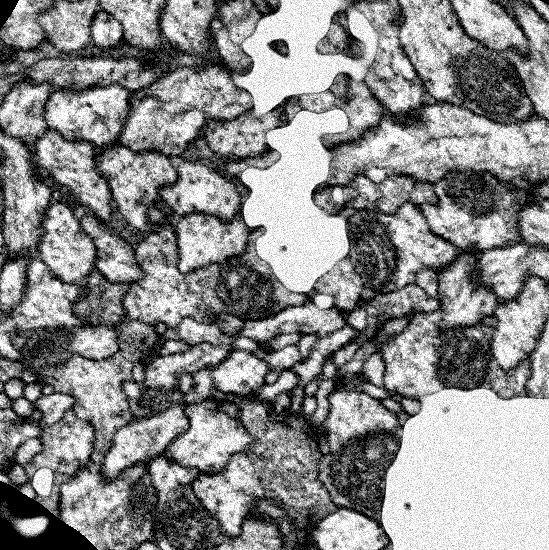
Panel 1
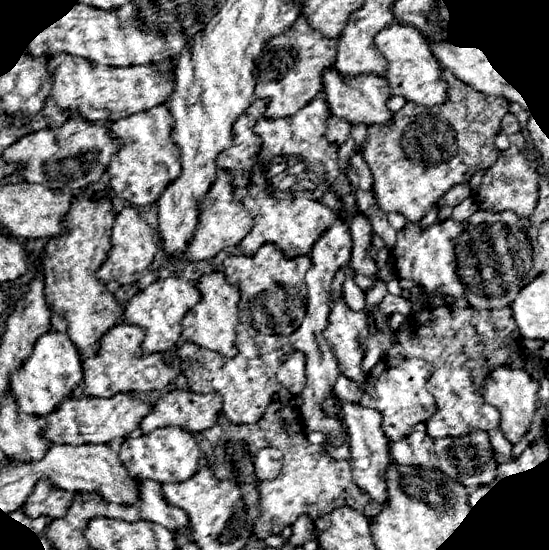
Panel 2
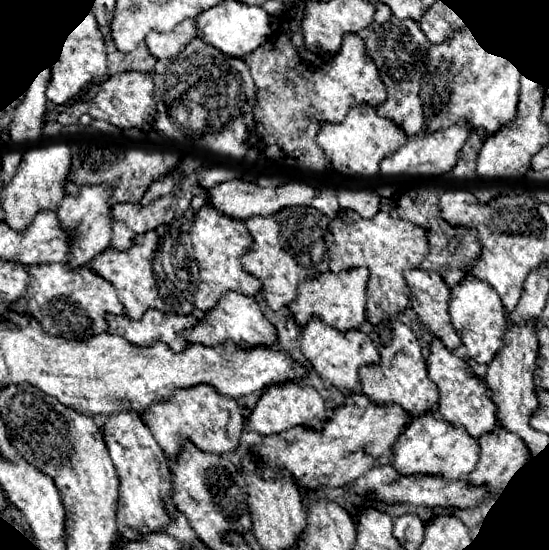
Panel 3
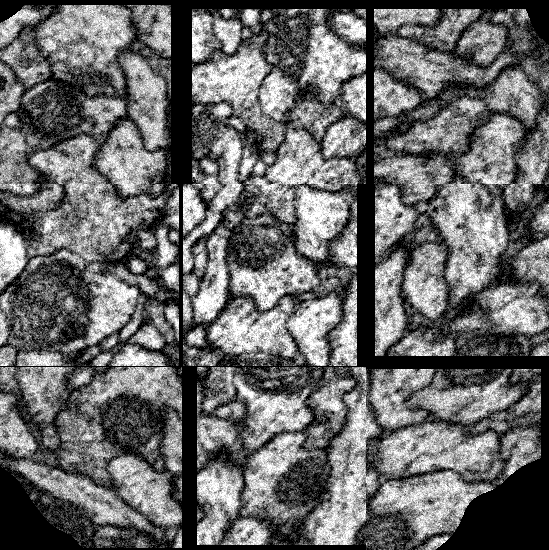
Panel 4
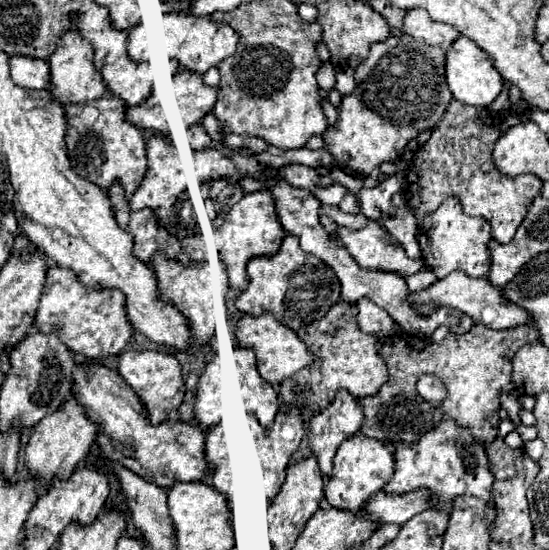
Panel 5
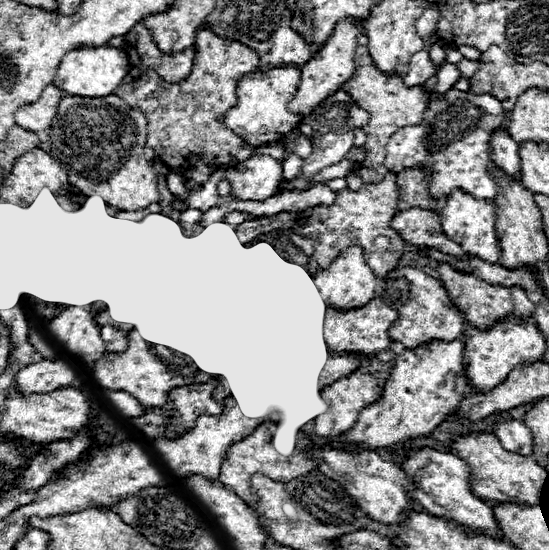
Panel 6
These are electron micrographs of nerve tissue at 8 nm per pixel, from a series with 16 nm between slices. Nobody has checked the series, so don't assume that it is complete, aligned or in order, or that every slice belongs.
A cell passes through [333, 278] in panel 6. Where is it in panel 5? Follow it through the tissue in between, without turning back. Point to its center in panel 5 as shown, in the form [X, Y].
[280, 352]

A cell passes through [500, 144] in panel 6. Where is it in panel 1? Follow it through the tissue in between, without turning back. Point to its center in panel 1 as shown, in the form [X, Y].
[10, 289]

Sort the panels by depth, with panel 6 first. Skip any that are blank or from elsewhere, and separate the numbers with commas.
6, 4, 1, 3, 2, 5

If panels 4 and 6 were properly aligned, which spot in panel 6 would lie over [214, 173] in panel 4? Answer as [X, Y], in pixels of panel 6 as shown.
[304, 155]

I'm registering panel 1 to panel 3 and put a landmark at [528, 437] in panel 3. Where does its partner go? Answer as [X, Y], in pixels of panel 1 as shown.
[0, 134]

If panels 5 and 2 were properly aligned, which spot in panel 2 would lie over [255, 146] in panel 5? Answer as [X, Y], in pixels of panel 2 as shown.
[363, 179]

